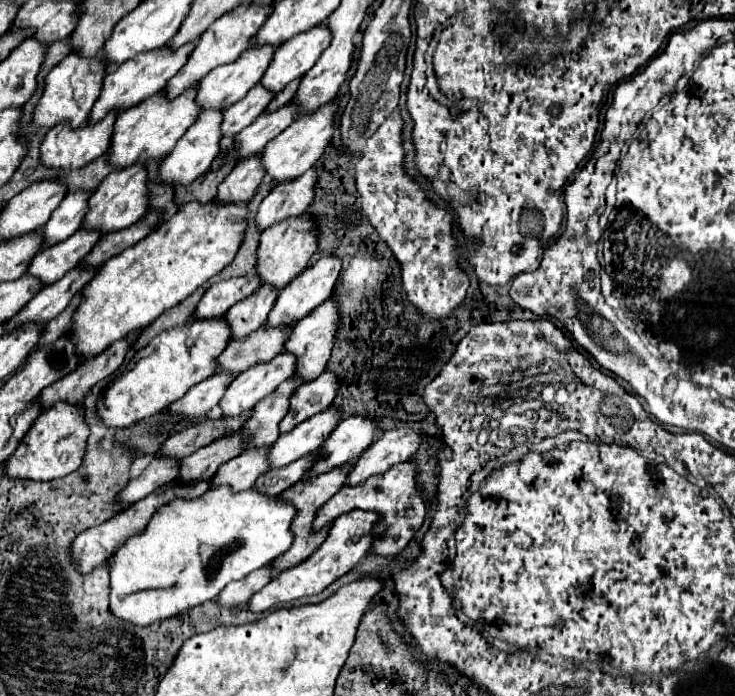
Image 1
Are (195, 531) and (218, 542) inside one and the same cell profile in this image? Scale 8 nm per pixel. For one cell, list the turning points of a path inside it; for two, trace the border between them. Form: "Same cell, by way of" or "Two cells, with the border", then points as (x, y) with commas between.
Same cell, by way of (208, 531)

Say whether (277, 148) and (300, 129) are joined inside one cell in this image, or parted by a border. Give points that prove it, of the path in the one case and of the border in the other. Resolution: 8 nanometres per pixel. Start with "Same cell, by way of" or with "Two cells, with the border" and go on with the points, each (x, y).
Same cell, by way of (284, 148)

